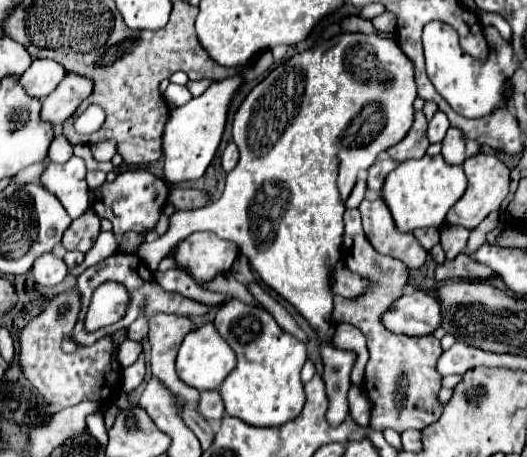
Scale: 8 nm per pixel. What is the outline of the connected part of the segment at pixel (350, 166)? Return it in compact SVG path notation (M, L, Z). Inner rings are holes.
M339 33L333 39L329 39L325 47L327 49L321 49L323 53L311 53L311 49L295 53L289 61L277 65L259 85L255 85L251 89L251 93L243 99L243 103L239 105L239 109L237 109L237 113L233 117L233 141L239 147L241 157L239 157L237 167L227 175L225 191L219 197L219 201L215 201L211 205L205 205L201 209L175 211L173 215L169 215L167 233L163 237L159 237L157 241L153 241L153 243L143 243L141 249L137 251L137 255L145 261L145 265L151 271L157 271L161 259L167 257L177 247L177 243L181 243L185 237L189 237L195 231L213 231L219 237L225 237L225 239L237 243L241 253L251 261L251 265L259 273L259 277L271 289L275 289L283 299L287 299L315 327L315 331L319 335L319 341L329 343L329 339L331 339L331 335L335 331L335 325L331 323L333 295L329 293L329 283L331 283L331 269L341 257L341 249L339 247L341 247L341 239L343 239L345 201L347 201L349 193L355 187L357 173L361 169L369 169L375 163L375 159L377 159L377 155L381 151L387 151L391 145L399 143L405 137L405 133L411 129L411 125L413 125L413 101L417 97L417 87L415 87L415 81L413 81L413 73L415 73L413 63L405 57L405 53L401 53L401 47L397 45L395 39L383 39L379 35L363 35L363 33Z

